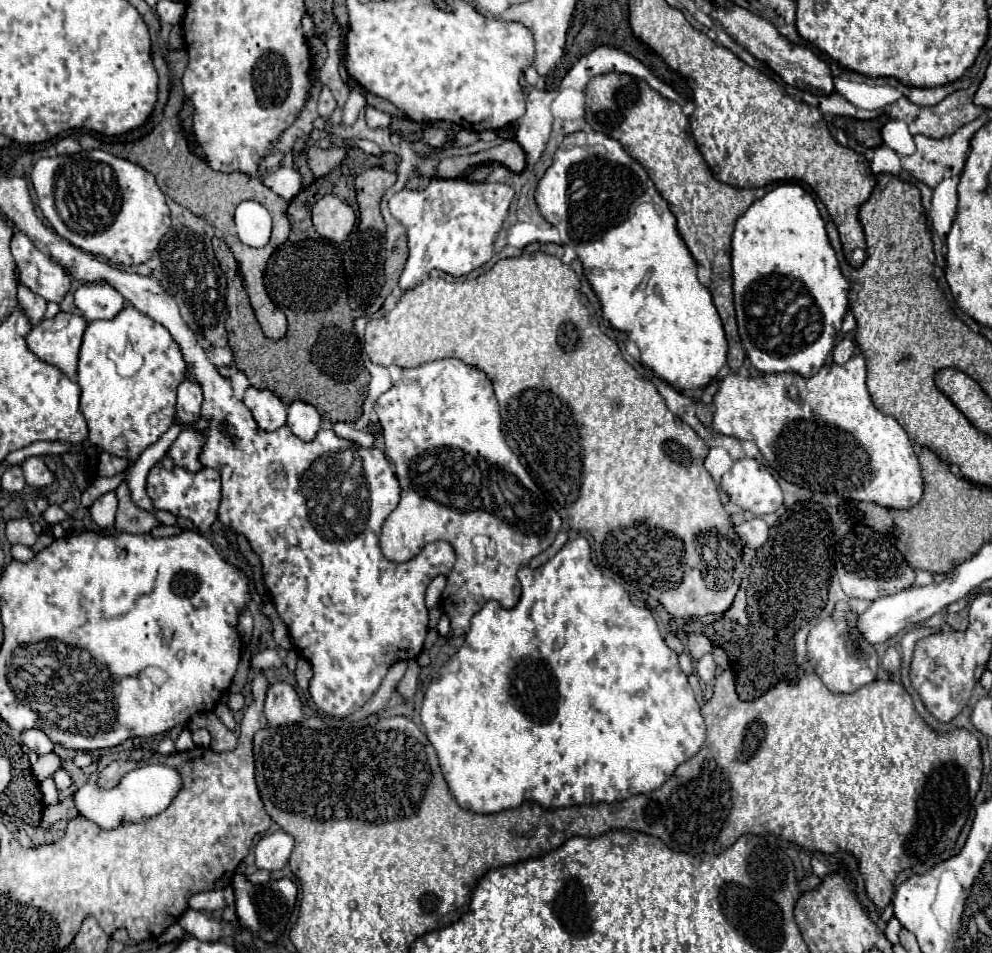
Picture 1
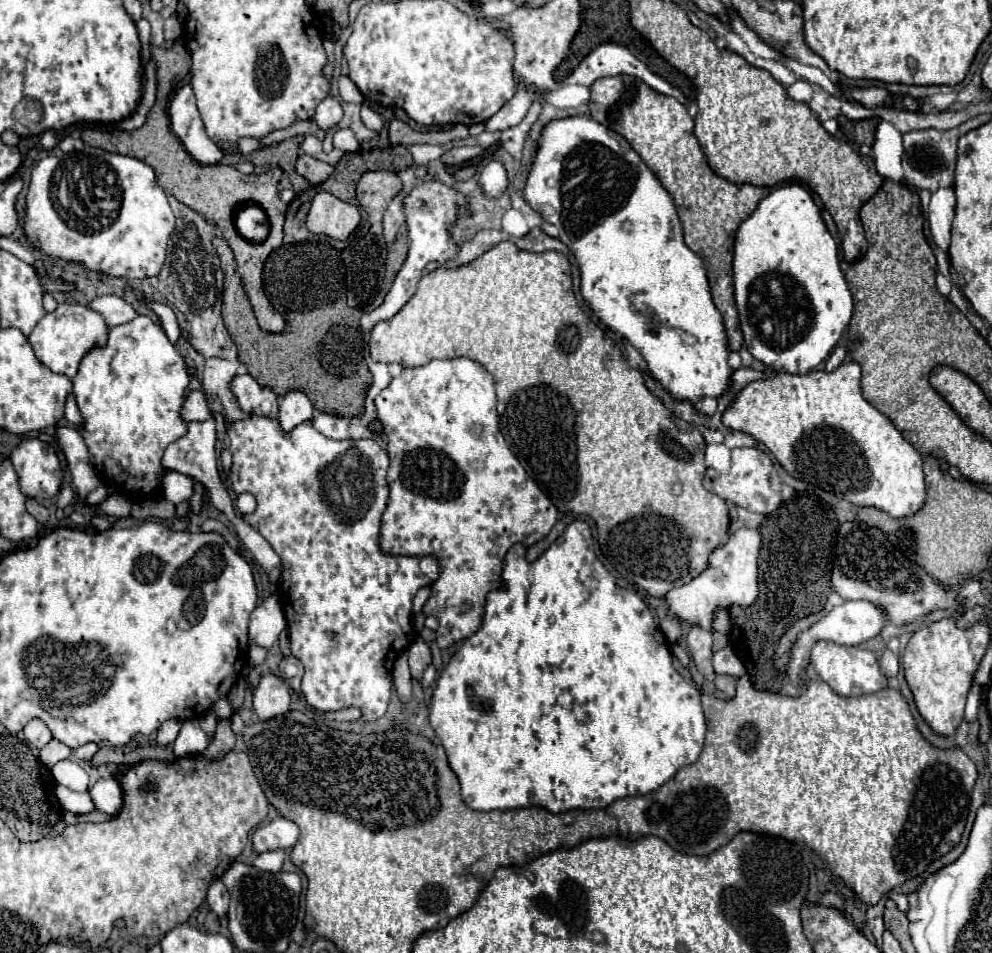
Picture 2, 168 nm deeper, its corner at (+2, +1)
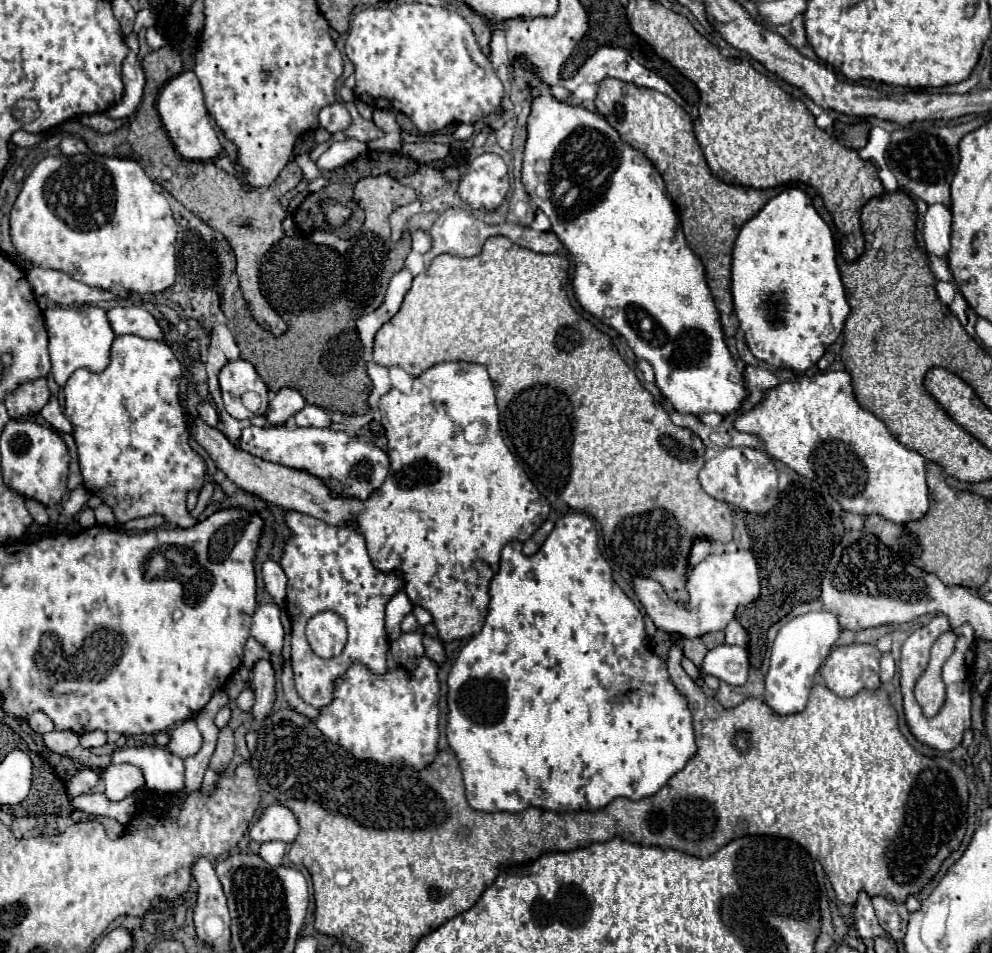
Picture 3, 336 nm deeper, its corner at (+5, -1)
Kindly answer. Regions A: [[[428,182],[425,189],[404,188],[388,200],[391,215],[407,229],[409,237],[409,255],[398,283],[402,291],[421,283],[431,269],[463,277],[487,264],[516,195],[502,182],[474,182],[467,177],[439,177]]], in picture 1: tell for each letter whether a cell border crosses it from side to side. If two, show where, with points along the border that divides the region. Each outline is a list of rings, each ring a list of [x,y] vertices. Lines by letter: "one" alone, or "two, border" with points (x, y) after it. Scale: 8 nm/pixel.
A: one

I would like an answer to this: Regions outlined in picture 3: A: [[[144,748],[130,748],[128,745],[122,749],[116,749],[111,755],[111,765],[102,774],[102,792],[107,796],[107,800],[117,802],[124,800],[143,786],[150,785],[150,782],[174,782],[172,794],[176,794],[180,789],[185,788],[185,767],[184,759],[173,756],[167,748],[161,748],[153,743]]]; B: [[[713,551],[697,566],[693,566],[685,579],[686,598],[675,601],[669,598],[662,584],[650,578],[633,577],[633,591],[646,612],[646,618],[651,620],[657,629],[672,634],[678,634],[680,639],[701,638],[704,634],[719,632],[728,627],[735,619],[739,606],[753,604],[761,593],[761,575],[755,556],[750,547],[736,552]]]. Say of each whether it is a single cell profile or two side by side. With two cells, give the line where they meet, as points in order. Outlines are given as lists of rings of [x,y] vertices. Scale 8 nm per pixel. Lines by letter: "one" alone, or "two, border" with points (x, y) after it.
A: two, border (111, 764), (130, 763), (135, 765), (141, 771), (147, 784)
B: one

